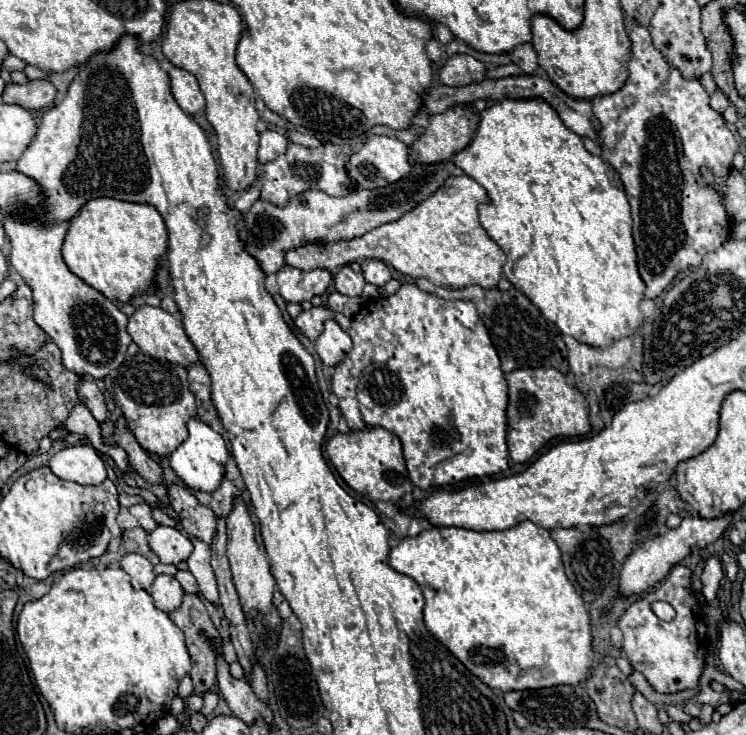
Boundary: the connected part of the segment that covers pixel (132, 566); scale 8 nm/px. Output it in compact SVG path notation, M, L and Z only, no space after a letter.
M136 552L134 554L126 554L120 560L120 566L122 566L122 570L126 570L130 574L133 588L150 590L156 574L154 574L152 564L142 554L136 554Z

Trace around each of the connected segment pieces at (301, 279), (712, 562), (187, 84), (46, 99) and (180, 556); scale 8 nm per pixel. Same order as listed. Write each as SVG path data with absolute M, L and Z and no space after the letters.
M284 266L276 274L280 294L286 302L304 302L312 300L318 294L324 294L328 286L332 284L332 274L328 270L314 270L314 272L302 272L292 266Z
M716 556L708 558L706 560L706 566L704 566L704 572L702 572L702 594L704 594L704 600L706 602L712 602L716 598L716 590L720 586L720 580L722 580L724 572L722 572L722 564Z
M170 68L168 76L170 76L172 96L186 114L196 114L198 110L204 108L204 96L198 88L196 78L190 72L182 68Z
M32 80L24 86L20 84L6 86L2 102L20 104L22 108L38 112L38 110L46 110L48 106L52 106L54 98L56 98L56 88L48 80Z
M158 526L148 536L148 544L150 544L150 550L164 564L178 564L192 554L190 538L184 532L168 526Z

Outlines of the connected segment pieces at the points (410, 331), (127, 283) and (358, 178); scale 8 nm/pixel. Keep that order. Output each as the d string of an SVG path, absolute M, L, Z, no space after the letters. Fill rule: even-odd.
M402 284L390 298L366 302L364 308L360 308L360 312L352 318L346 332L354 346L352 352L348 352L348 356L334 366L332 374L332 392L338 396L338 408L350 430L380 426L400 438L406 468L414 486L428 490L458 484L468 478L494 476L508 470L508 384L504 380L496 348L472 302L444 300L418 290L416 284ZM350 368L356 378L354 394L350 394L348 382Z
M94 198L70 220L62 256L70 272L96 288L108 300L128 302L136 294L154 292L158 258L166 252L166 226L160 212L150 204L116 198Z
M370 136L360 150L356 150L356 154L352 154L348 158L348 174L354 180L354 184L358 188L384 188L392 182L398 182L400 178L404 178L410 172L410 162L408 162L408 146L396 138L390 136Z

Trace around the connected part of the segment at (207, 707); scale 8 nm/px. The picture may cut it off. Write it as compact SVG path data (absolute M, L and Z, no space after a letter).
M211 690L210 692L204 694L203 695L204 704L201 709L201 713L205 716L210 715L213 712L214 708L216 708L219 698L220 698L219 694Z

